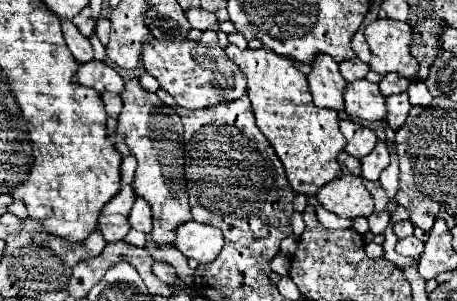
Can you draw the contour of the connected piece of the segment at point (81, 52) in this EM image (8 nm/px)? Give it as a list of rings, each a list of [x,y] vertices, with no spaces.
[[[62,19],[62,33],[64,33],[68,49],[72,51],[72,55],[76,57],[78,63],[86,63],[86,61],[90,61],[94,57],[90,39],[84,37],[70,19]]]

